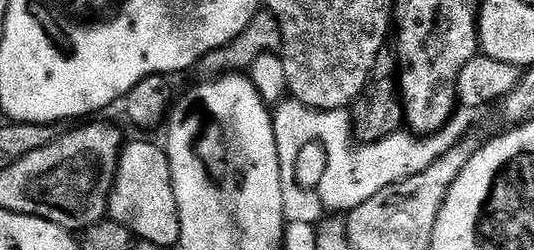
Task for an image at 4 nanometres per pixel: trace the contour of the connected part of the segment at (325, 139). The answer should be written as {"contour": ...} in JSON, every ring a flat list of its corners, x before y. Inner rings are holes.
{"contour":[[292,98,284,99,282,102,278,103,278,106,276,107,276,110,275,110,275,113,274,113,274,116,273,116,274,117,274,136,275,136,275,139,277,140,277,148,278,148,278,160,279,160,279,162,281,164,281,170,282,170,282,204,283,204,283,217,284,217,284,221,286,223,288,223,288,222,291,222,291,223,309,223,309,224,315,226,315,225,318,225,319,222,321,222,322,221,322,218,324,217,325,211,323,211,323,202,324,202,326,208,329,209,327,211,329,211,330,213,333,213,333,214,347,214,347,213,350,213,351,211,355,210,361,204,365,203,366,200,371,200,373,198,373,196,377,196,378,192,383,191,387,187,391,187,394,183,400,183,401,180,411,179,413,176,415,176,418,173,418,171,420,169,426,169,428,166,432,166,432,164,434,164,435,161,437,161,437,159,439,159,441,156,447,154,448,151,450,151,451,149,453,149,455,146,460,145,466,139,466,138,464,138,464,136,472,128,472,126,473,126,473,124,475,122,475,114,476,114,476,111,474,109,471,109,471,108,459,108,459,109,456,109,456,112,455,112,454,116,450,119,450,121,448,121,446,123,446,125,442,128,442,130,439,130,435,134,430,134,428,136,418,136,418,135,415,135,414,133,411,133,410,131,402,130,402,131,399,131,399,132,395,133,393,136,386,137,385,140,383,140,383,141,379,141,379,142,376,142,376,143,366,143,365,145,362,145,361,147,358,147,358,145,357,145,357,139,356,139,356,137,354,135,354,126,352,124,350,111,347,111,347,110,315,110,315,109,309,109,307,105,303,105,299,101,297,101,295,99,292,99],[316,144,320,144,322,146,322,149,323,149,323,152,324,152,324,155,325,155,326,172,325,172,324,175,322,175,322,178,321,178,323,189,325,188,325,196,323,198,323,202,322,202,320,196,317,194,319,192,316,189,313,189,312,187,300,186,299,182,296,180,297,160,299,160,300,158,302,158,303,150,305,149,305,147,309,147,311,145,316,145]]}

